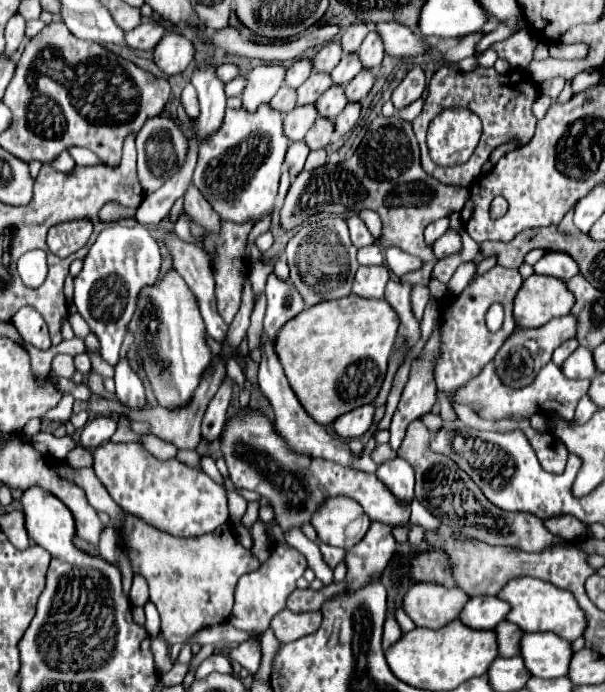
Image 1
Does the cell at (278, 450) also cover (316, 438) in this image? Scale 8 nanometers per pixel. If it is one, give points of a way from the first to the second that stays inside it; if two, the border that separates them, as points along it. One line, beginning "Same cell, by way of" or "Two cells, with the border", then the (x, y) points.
Two cells, with the border (274, 423), (279, 434), (284, 436), (286, 443), (294, 451), (299, 451), (315, 458), (333, 461), (342, 467), (361, 471), (361, 474), (376, 474)

